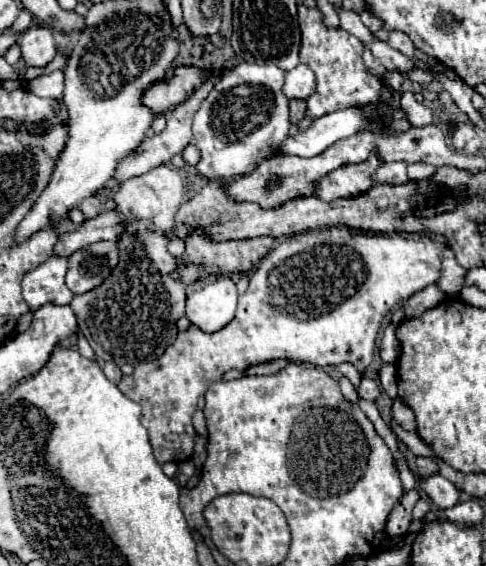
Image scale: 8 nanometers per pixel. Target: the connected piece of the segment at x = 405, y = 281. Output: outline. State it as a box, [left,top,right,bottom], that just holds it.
[118,228,442,464]

